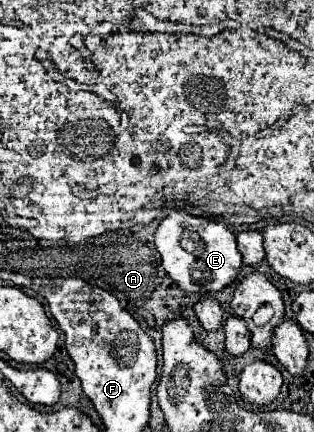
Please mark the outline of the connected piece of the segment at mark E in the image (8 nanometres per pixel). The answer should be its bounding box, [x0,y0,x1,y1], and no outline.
[155,208,241,294]

